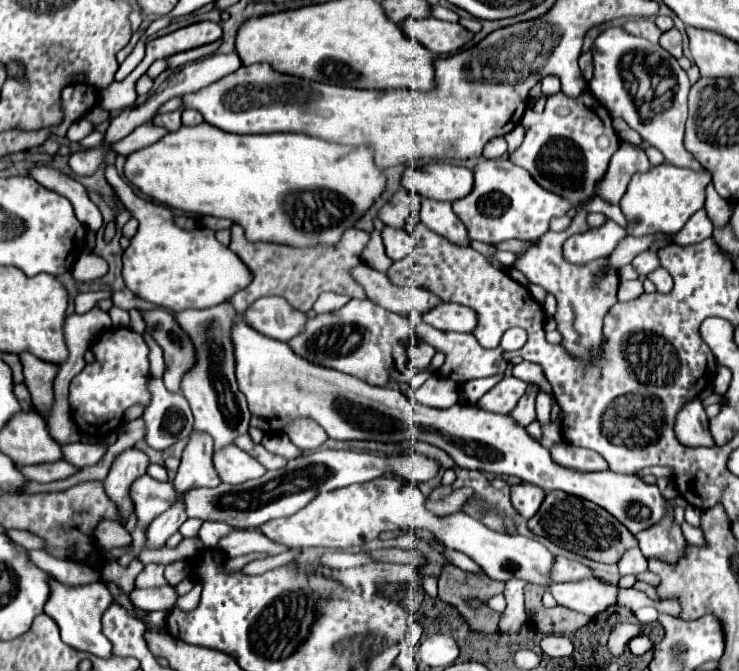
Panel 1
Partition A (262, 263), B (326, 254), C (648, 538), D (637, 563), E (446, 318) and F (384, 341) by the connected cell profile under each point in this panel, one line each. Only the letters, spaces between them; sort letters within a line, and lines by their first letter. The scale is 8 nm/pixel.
A B
C
D
E
F

